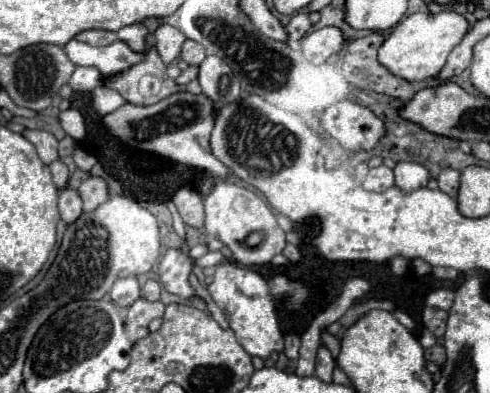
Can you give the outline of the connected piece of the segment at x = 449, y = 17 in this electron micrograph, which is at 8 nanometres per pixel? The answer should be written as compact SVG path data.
M445 10L439 14L431 12L415 12L407 18L403 18L393 32L385 38L383 46L379 48L377 60L381 66L385 66L391 74L407 80L407 82L417 82L417 80L427 80L439 74L439 70L445 66L449 52L463 40L467 34L469 24L463 16L455 14L453 10Z

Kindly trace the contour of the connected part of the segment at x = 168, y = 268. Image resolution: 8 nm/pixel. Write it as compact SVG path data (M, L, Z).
M167 250L159 262L159 278L167 292L179 298L195 298L195 290L189 284L189 274L193 272L193 262L181 250Z

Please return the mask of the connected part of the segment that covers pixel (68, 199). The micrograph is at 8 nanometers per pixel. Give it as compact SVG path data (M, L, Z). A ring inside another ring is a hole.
M65 188L61 194L59 194L59 214L61 214L61 220L65 224L71 224L75 222L79 216L81 216L81 196L77 190L71 190L71 188Z

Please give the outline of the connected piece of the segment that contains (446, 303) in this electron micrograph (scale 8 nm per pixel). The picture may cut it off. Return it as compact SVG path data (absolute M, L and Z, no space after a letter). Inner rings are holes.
M439 288L439 290L433 290L427 300L425 300L427 306L433 306L433 308L441 308L441 310L449 310L453 306L453 292L447 290L447 288Z

